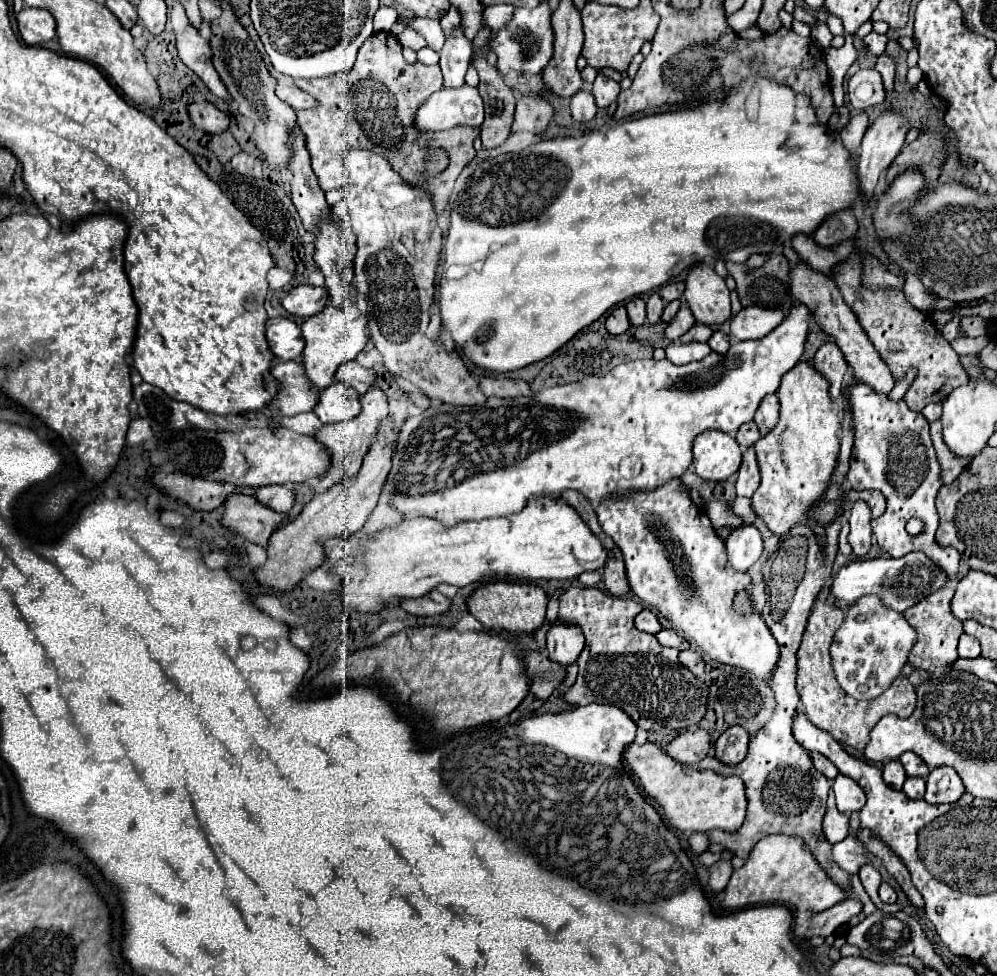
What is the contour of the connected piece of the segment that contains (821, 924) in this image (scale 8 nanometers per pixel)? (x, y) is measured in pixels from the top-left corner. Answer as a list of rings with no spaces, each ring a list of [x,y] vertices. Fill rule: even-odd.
[[[771,834],[755,844],[747,862],[739,870],[733,870],[731,880],[725,888],[725,898],[721,902],[721,908],[733,910],[733,908],[759,906],[759,904],[785,904],[787,908],[791,908],[797,914],[794,915],[793,932],[795,936],[813,938],[813,936],[833,934],[833,930],[837,926],[847,924],[847,920],[851,916],[861,912],[863,906],[857,898],[853,898],[853,896],[849,896],[845,900],[843,898],[845,898],[845,892],[839,890],[839,886],[835,886],[831,882],[831,878],[821,870],[821,866],[811,856],[809,848],[805,846],[805,842],[801,838],[785,836],[785,834]]]

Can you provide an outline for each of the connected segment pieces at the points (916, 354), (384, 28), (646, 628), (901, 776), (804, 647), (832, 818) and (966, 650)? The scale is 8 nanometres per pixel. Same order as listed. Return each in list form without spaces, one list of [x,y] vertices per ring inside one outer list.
[[[855,252],[851,258],[847,258],[847,262],[843,262],[843,266],[839,266],[839,270],[831,270],[829,276],[837,282],[843,300],[855,312],[859,324],[889,366],[893,378],[901,382],[905,380],[909,368],[917,368],[917,378],[903,396],[909,410],[921,412],[929,402],[941,402],[947,398],[947,394],[951,394],[951,390],[967,384],[971,378],[963,370],[959,354],[949,346],[941,332],[935,330],[931,318],[915,310],[907,302],[903,290],[867,290],[863,286],[863,266],[859,266],[859,262],[861,258]]]
[[[381,6],[375,14],[375,32],[389,32],[391,26],[397,22],[399,14],[395,8],[387,8],[387,6]]]
[[[645,608],[645,610],[641,610],[641,612],[635,616],[635,628],[641,630],[641,632],[657,634],[657,632],[661,630],[661,624],[659,624],[657,616],[655,616],[649,608]]]
[[[891,760],[891,762],[885,764],[885,768],[883,768],[883,780],[885,780],[885,784],[889,784],[895,790],[901,790],[905,778],[907,778],[907,774],[905,774],[903,764],[899,760]]]
[[[833,602],[825,604],[815,604],[809,616],[807,630],[803,634],[803,642],[797,650],[797,690],[805,708],[807,718],[821,730],[829,732],[839,744],[851,746],[855,750],[863,750],[865,744],[869,742],[869,732],[871,728],[885,716],[885,714],[913,714],[917,706],[917,694],[909,680],[905,678],[895,678],[891,686],[873,700],[855,700],[849,694],[845,694],[843,688],[839,688],[839,682],[835,682],[835,672],[831,670],[831,656],[829,656],[829,646],[831,638],[835,636],[835,630],[843,622],[843,610],[835,606]]]
[[[827,810],[823,818],[823,834],[829,844],[835,844],[847,836],[849,830],[849,816],[841,814],[839,810]]]
[[[963,634],[959,638],[959,658],[977,658],[979,654],[981,654],[979,642],[973,636]]]

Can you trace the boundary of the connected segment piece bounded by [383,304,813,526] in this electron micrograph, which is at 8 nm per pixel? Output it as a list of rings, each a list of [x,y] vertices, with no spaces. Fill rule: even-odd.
[[[793,304],[787,318],[773,332],[763,336],[761,340],[731,342],[731,348],[727,354],[721,356],[721,354],[711,352],[707,358],[703,358],[699,362],[689,362],[683,366],[675,366],[667,360],[657,360],[657,362],[655,360],[635,360],[635,362],[615,366],[605,376],[587,376],[587,378],[573,382],[573,384],[547,388],[531,398],[489,398],[485,406],[451,406],[451,404],[431,406],[417,416],[409,416],[403,422],[401,430],[399,430],[397,446],[393,450],[391,470],[387,474],[387,482],[383,484],[383,492],[387,494],[389,504],[395,510],[399,510],[401,514],[429,516],[429,518],[443,522],[445,526],[453,526],[457,522],[467,522],[467,520],[483,520],[489,516],[507,516],[507,514],[523,510],[523,506],[527,506],[527,500],[535,498],[535,496],[551,496],[553,500],[559,500],[563,490],[581,492],[593,506],[599,506],[599,502],[603,502],[607,498],[623,498],[623,496],[629,496],[633,492],[651,492],[651,490],[667,484],[669,480],[681,478],[685,474],[685,470],[691,466],[691,448],[693,448],[695,436],[699,436],[701,432],[711,430],[711,428],[723,430],[727,434],[735,434],[741,424],[753,420],[755,410],[759,408],[759,402],[763,400],[763,396],[777,392],[781,376],[787,370],[791,370],[799,362],[799,358],[803,356],[805,342],[809,336],[811,318],[813,318],[813,314],[811,314],[811,310],[807,310],[807,306]]]

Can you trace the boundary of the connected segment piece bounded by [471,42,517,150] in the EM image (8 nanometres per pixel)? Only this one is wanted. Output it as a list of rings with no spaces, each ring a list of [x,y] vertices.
[[[487,42],[477,54],[473,54],[473,60],[471,60],[471,66],[477,70],[481,82],[479,82],[479,94],[485,102],[485,120],[481,124],[481,142],[483,142],[483,148],[487,150],[493,150],[493,148],[499,148],[507,138],[509,138],[509,128],[511,128],[511,122],[513,122],[513,110],[515,110],[515,94],[513,90],[503,82],[503,76],[495,70],[493,64],[487,62],[487,54],[491,50],[491,42]]]

